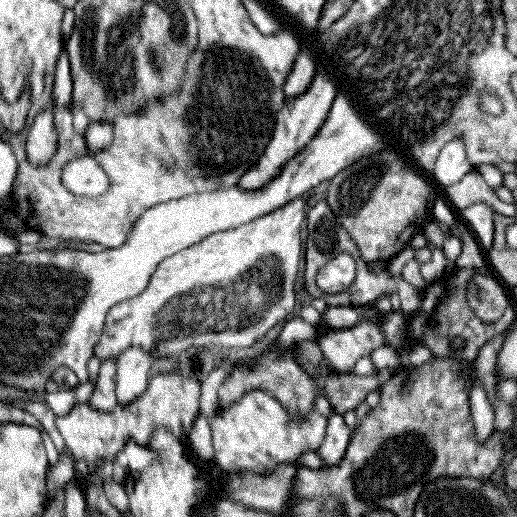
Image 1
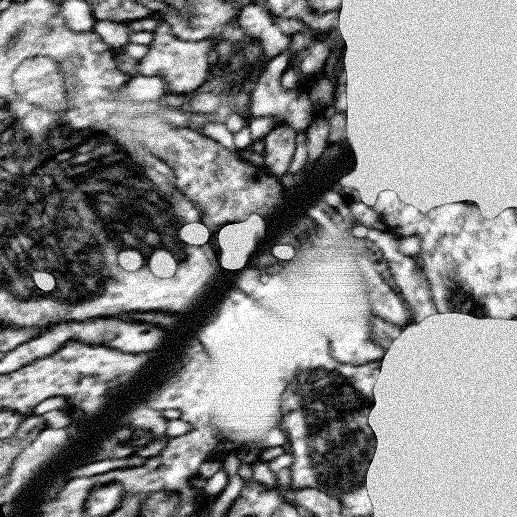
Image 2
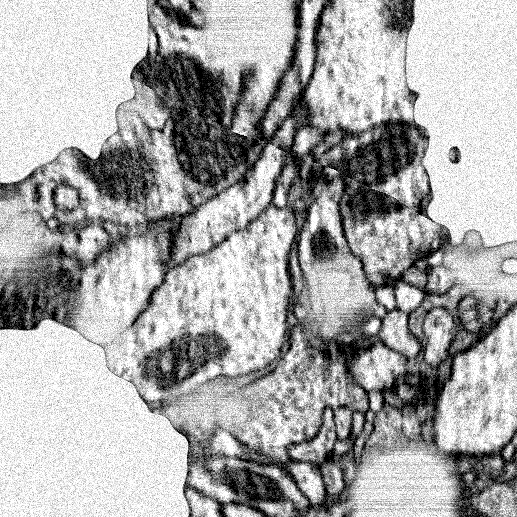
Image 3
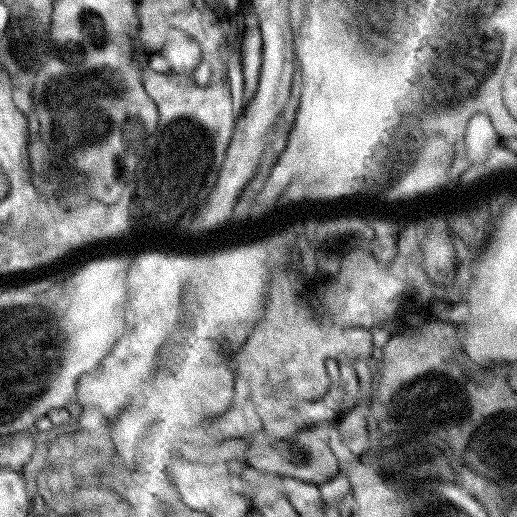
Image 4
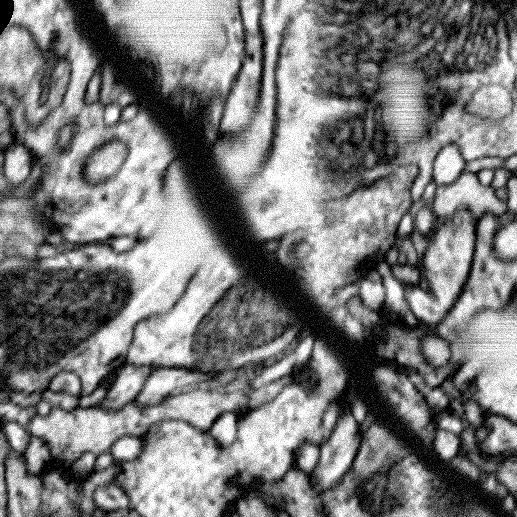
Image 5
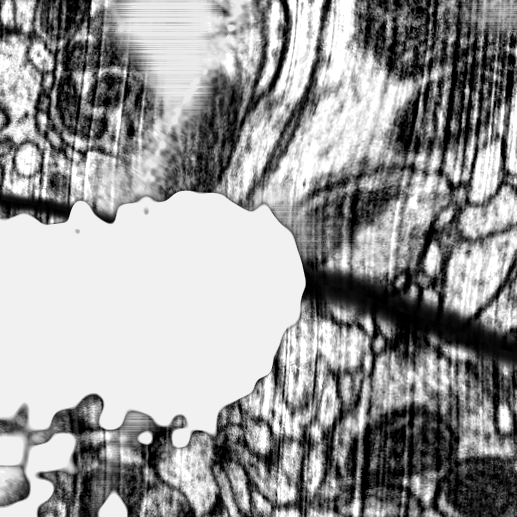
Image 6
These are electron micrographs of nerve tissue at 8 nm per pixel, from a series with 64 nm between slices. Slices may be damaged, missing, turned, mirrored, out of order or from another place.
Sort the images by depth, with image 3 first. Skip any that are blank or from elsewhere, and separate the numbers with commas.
3, 4, 6, 1, 5, 2

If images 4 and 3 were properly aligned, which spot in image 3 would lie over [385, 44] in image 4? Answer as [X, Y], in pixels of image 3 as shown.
[400, 33]

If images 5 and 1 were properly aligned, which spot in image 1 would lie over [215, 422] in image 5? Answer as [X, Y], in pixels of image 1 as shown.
[190, 420]

